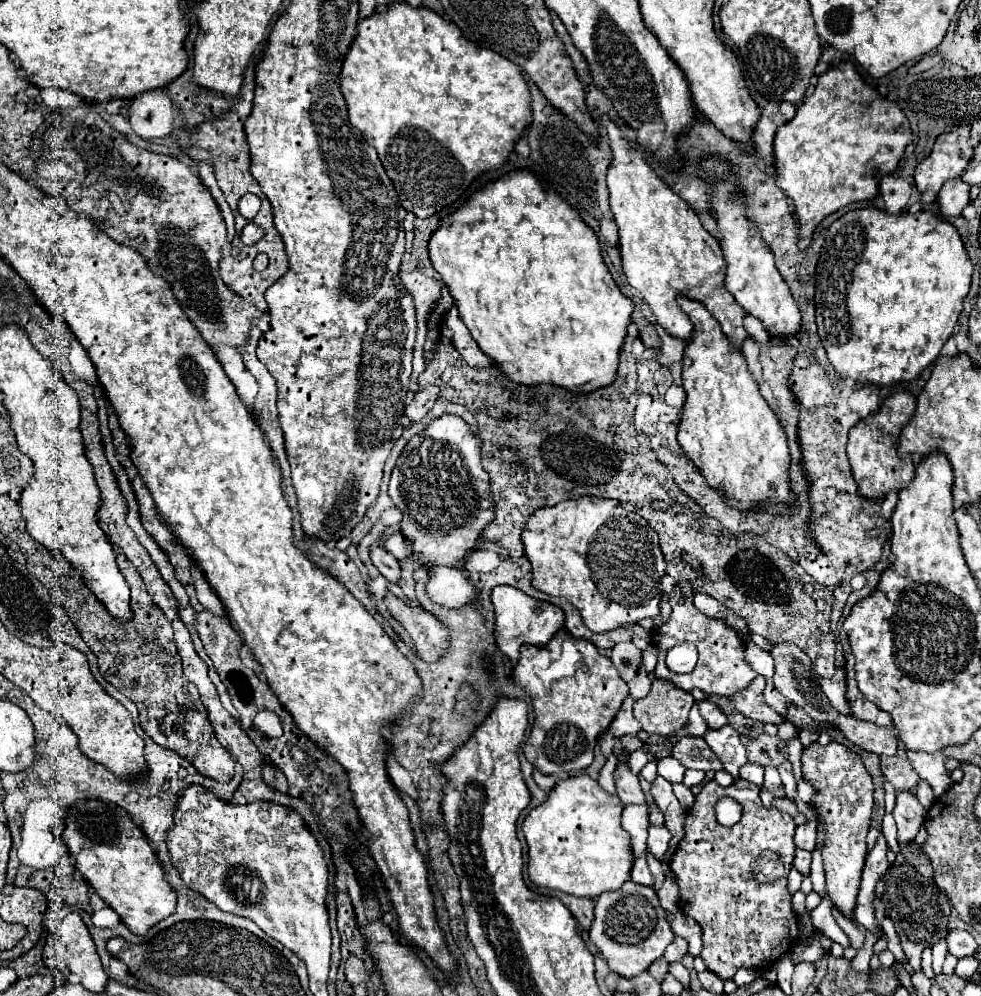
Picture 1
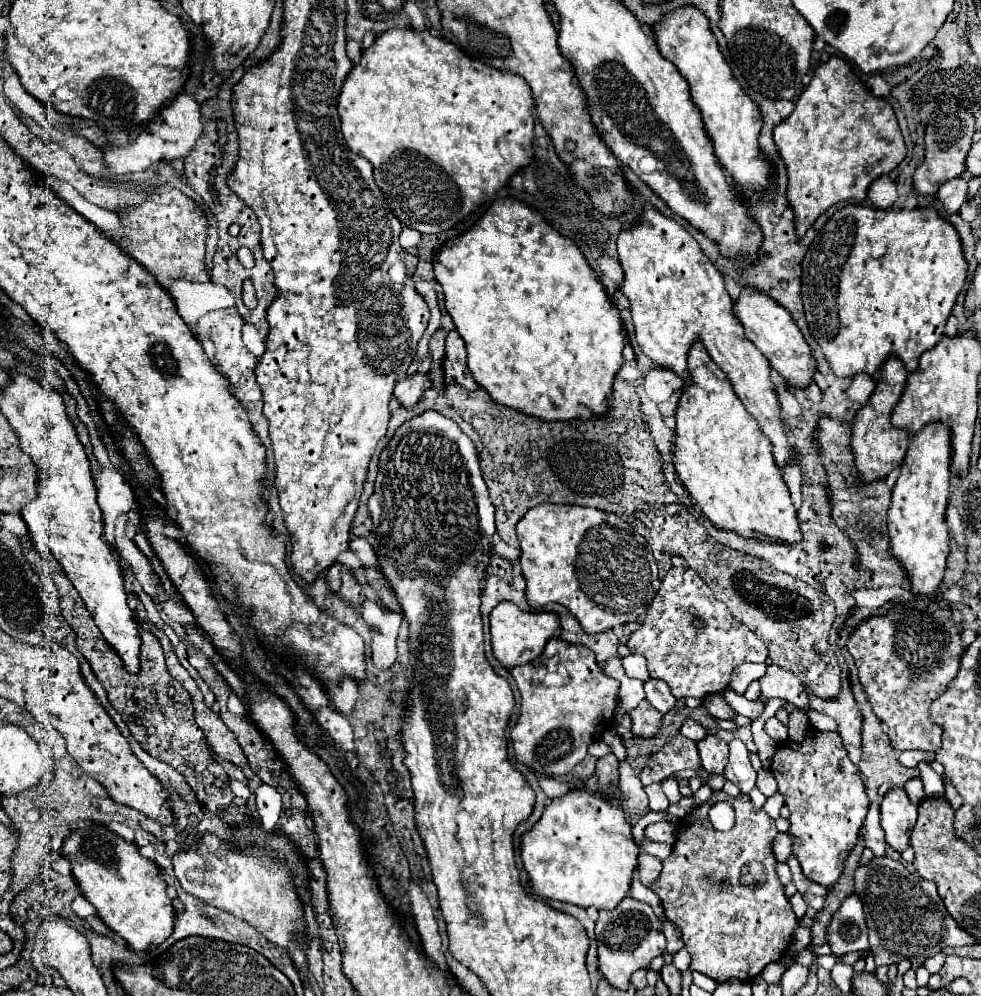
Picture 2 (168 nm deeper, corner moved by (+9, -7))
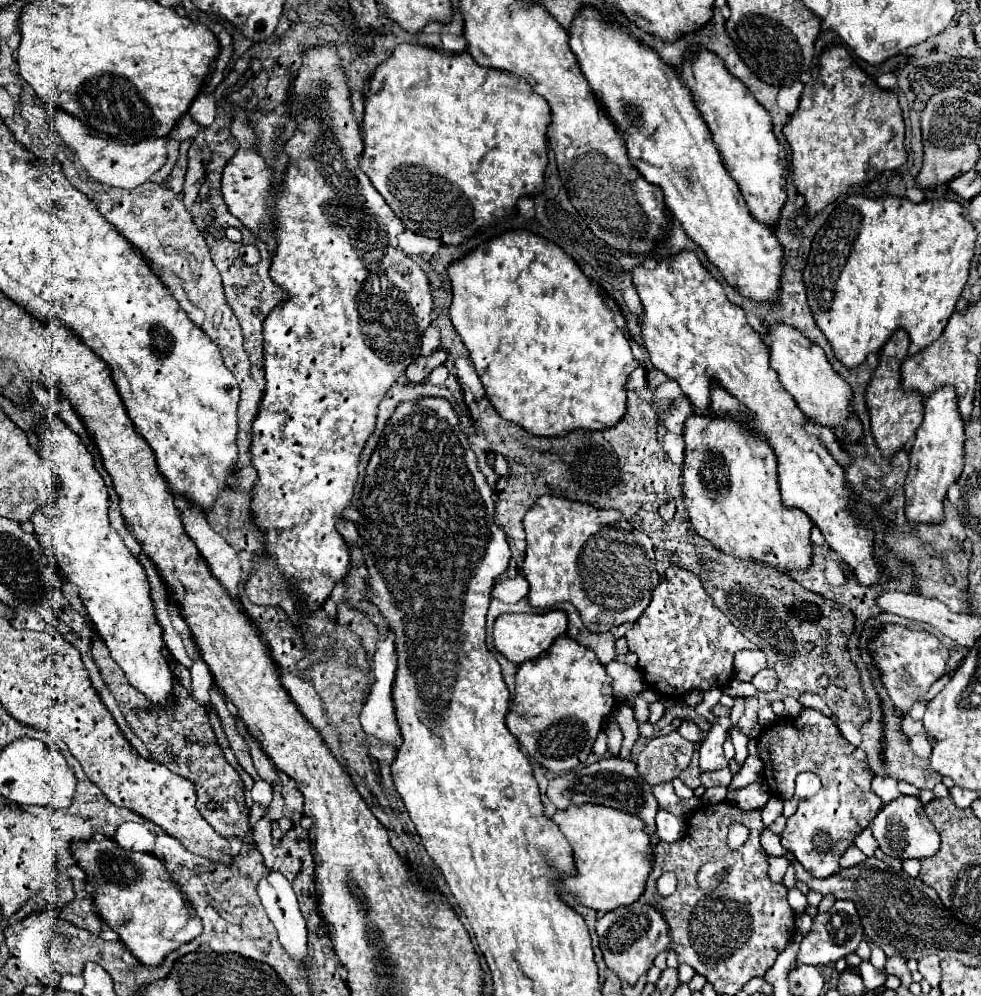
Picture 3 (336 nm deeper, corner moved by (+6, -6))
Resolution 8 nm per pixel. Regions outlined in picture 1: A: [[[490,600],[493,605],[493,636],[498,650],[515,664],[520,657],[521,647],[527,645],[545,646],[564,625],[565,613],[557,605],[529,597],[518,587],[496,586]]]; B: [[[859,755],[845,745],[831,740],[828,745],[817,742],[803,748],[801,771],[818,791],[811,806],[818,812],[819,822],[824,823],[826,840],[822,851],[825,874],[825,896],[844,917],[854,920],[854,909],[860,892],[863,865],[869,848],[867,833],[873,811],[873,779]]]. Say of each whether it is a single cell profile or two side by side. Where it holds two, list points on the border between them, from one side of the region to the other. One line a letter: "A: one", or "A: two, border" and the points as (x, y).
A: one
B: one

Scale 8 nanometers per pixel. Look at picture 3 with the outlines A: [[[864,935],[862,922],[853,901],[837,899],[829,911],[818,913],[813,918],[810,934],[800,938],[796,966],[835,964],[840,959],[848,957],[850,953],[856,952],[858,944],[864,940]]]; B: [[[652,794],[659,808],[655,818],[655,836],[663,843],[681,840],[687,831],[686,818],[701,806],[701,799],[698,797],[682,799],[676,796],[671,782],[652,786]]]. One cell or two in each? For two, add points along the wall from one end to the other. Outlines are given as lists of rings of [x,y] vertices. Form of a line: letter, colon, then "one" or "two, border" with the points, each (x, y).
A: one
B: two, border (659, 810), (667, 810), (685, 819)

